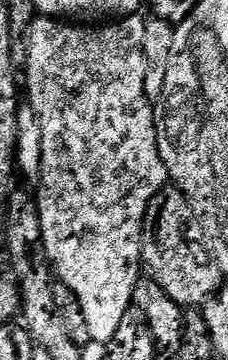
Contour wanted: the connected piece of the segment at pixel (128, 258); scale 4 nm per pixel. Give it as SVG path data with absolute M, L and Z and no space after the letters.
M46 16L36 17L35 21L31 24L31 32L27 39L27 65L25 67L25 73L27 73L27 82L25 78L25 94L29 99L32 108L35 110L35 114L39 119L41 126L41 168L40 168L40 180L37 183L37 201L39 208L39 216L41 222L41 232L43 233L43 246L47 253L47 261L50 263L50 268L53 271L54 277L58 281L63 282L72 290L73 295L77 296L77 300L81 304L81 312L84 313L85 321L89 326L89 336L92 343L108 344L114 338L114 333L121 327L123 321L129 318L129 313L132 309L132 302L134 300L134 290L141 281L141 267L143 265L143 221L147 215L147 209L149 204L154 198L159 195L160 192L168 185L169 175L167 173L167 166L163 162L163 157L159 151L159 135L160 131L157 129L157 116L155 120L155 110L151 107L151 102L147 99L147 84L149 85L149 59L146 56L145 48L145 28L146 21L142 17L132 16L129 18L120 18L112 21L110 24L68 24L63 20L56 20Z

